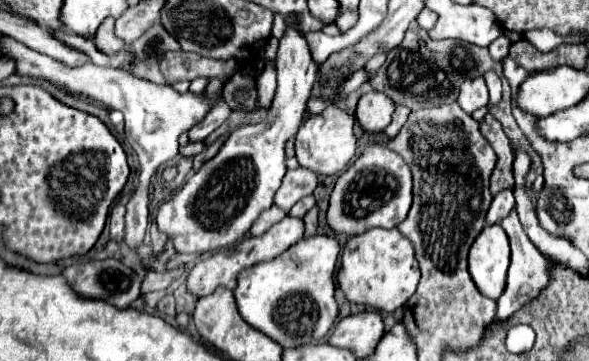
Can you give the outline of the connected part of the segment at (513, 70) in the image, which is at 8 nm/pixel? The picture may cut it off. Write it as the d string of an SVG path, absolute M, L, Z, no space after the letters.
M506 57L504 63L502 63L502 67L504 67L504 75L508 77L508 81L510 81L510 85L512 85L512 95L516 97L516 89L520 87L520 83L524 81L524 77L528 77L528 71L526 71L526 69L520 69L520 67L512 61L512 57Z

